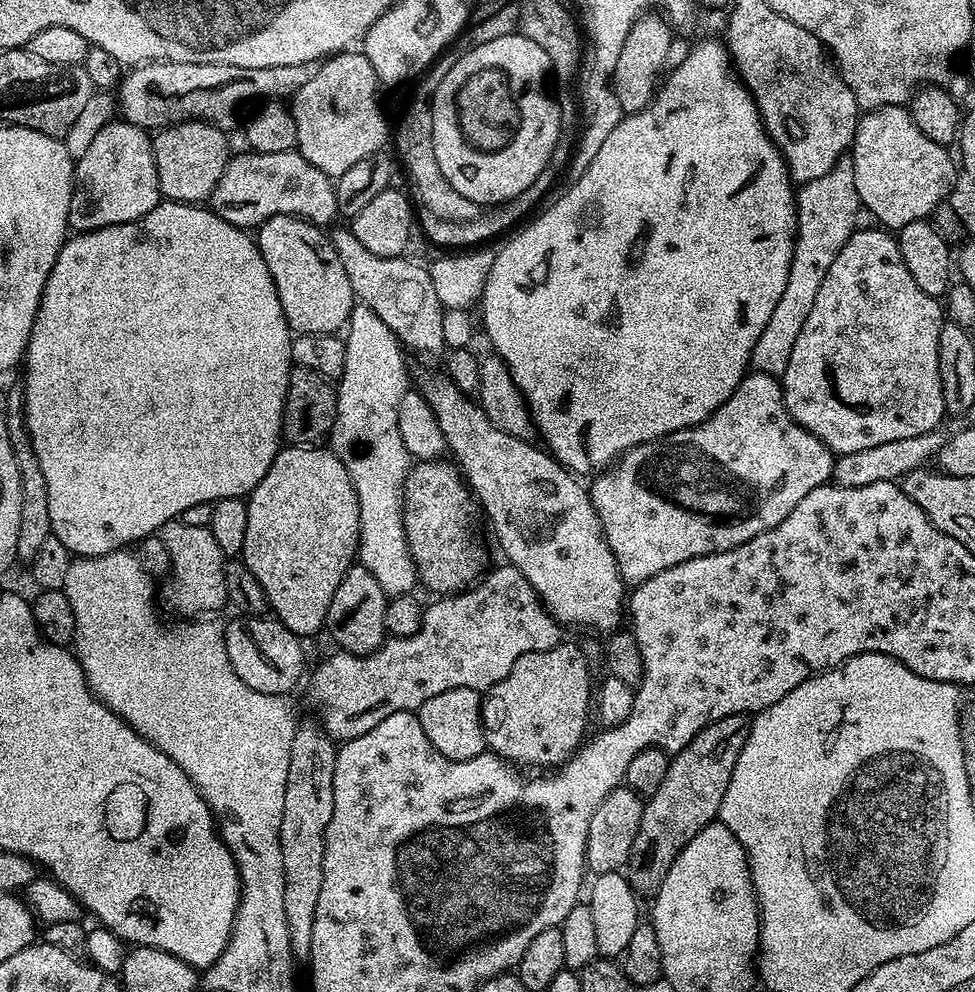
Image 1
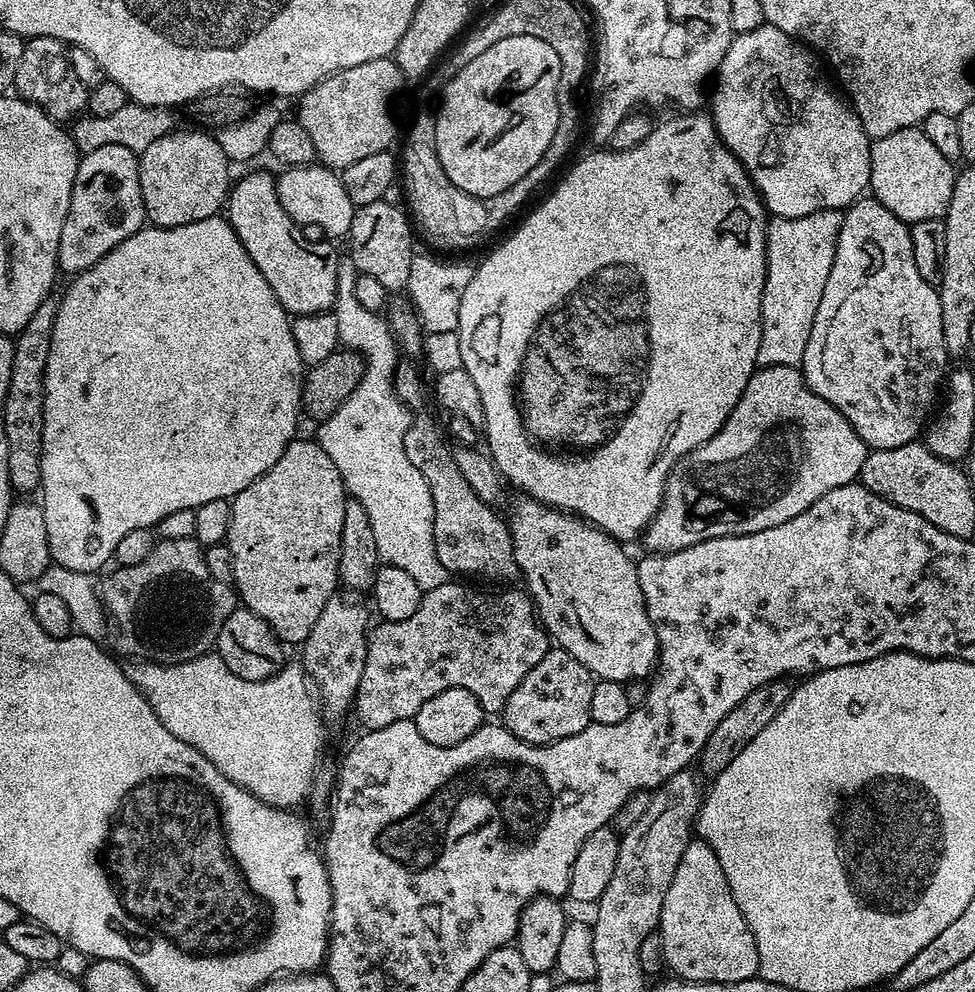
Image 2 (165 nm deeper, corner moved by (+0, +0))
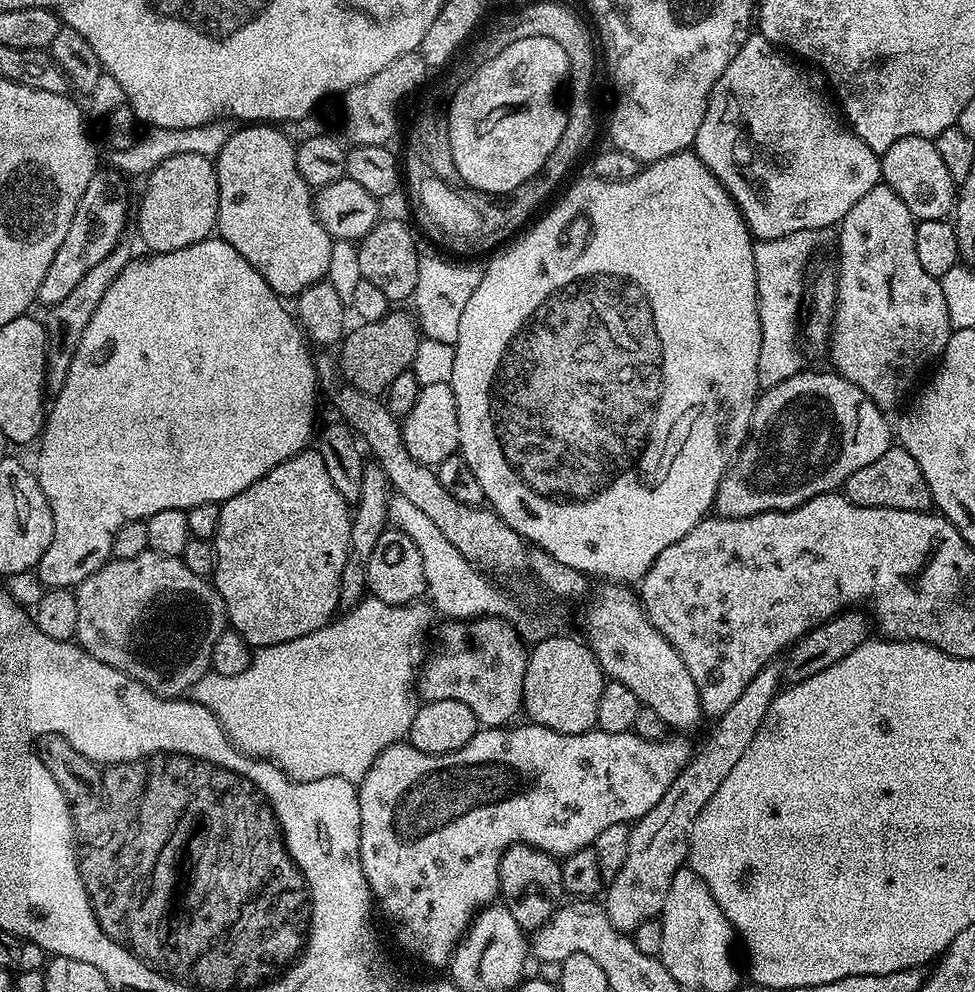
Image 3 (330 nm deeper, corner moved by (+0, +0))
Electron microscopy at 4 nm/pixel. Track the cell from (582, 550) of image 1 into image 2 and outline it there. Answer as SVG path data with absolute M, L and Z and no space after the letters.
M519 499L511 501L512 513L506 516L513 540L513 556L519 575L524 575L528 583L526 591L538 619L555 647L564 648L578 658L578 662L582 662L582 666L586 666L596 680L629 682L651 677L658 663L660 647L644 605L642 586L638 586L637 561L624 553L625 545L621 541L589 520L550 508L541 500Z

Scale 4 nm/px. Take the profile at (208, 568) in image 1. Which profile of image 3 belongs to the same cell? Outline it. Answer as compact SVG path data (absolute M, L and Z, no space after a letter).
M154 551L138 554L138 558L122 558L121 560L109 559L90 578L83 580L75 589L76 601L78 602L78 630L74 637L75 643L88 651L91 656L114 666L122 674L134 678L142 686L149 688L156 696L167 696L169 698L180 698L185 695L200 679L210 671L212 667L212 655L214 654L214 642L222 638L222 634L229 627L228 609L224 607L222 598L218 594L216 585L211 579L194 574L186 570L183 559L179 556L163 556Z

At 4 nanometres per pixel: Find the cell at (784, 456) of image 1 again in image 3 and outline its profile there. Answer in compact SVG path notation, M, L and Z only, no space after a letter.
M805 370L794 374L794 378L786 378L786 382L778 382L778 386L761 391L748 439L716 491L714 508L721 517L737 520L763 512L788 512L810 498L837 491L854 470L870 466L870 462L882 458L882 454L893 447L894 428L888 425L882 409L847 378L827 371Z

